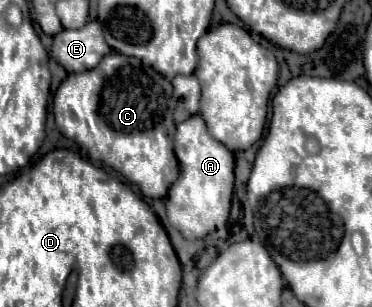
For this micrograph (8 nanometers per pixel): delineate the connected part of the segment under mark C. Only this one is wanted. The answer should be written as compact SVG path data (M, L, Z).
M116 51L92 71L70 73L54 95L54 117L62 135L76 141L93 164L116 169L150 199L164 199L180 173L174 155L174 109L172 83L144 69L140 59Z

